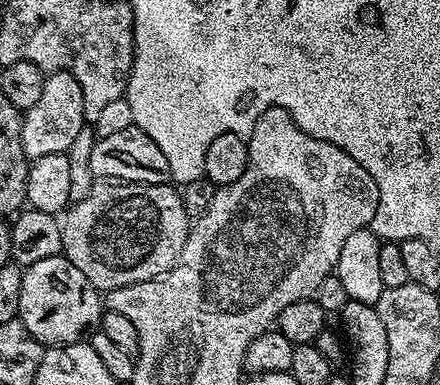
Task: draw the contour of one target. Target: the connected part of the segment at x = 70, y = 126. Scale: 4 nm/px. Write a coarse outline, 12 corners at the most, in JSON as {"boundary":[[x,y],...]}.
{"boundary":[[46,73],[23,114],[31,160],[66,153],[86,129],[79,80]]}

